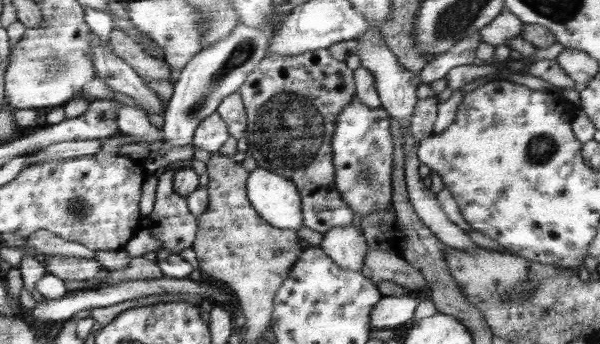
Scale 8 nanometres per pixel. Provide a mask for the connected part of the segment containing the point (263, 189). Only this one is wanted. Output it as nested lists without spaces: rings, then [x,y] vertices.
[[[257,166],[249,172],[246,192],[258,216],[269,225],[291,231],[302,228],[301,195],[290,179]]]

